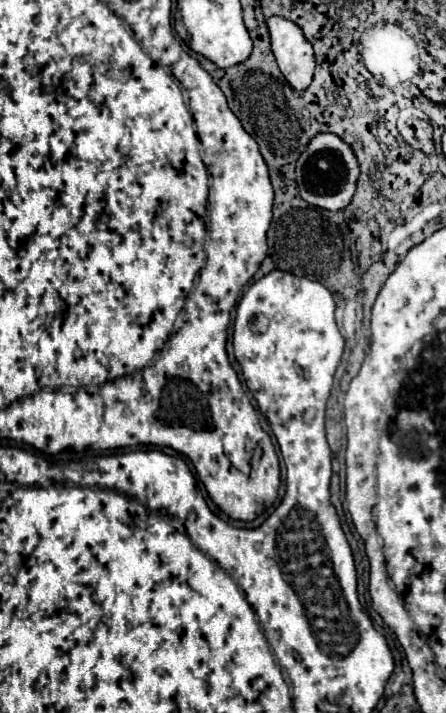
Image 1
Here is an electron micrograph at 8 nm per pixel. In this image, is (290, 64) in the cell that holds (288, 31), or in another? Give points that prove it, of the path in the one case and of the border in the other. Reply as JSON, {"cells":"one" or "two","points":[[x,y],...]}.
{"cells":"one","points":[[289,48]]}

